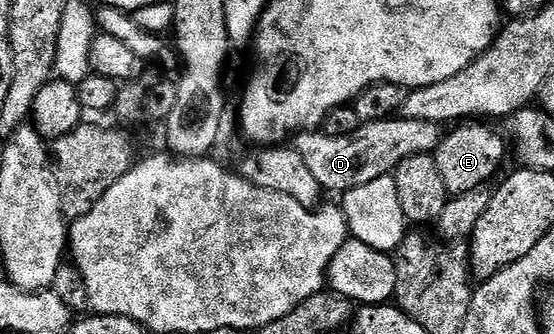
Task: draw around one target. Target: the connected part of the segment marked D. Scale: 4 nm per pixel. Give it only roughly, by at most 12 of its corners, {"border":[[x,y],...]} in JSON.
{"border":[[392,117],[349,137],[294,136],[324,192],[391,175],[432,154],[438,123]]}

